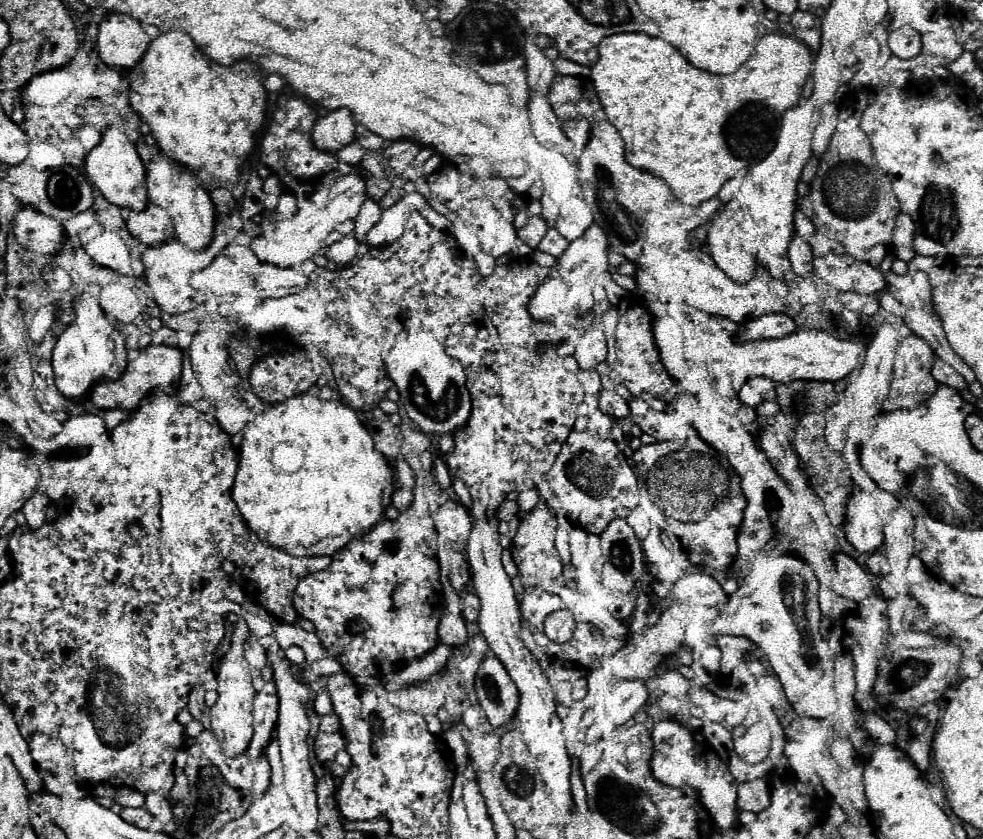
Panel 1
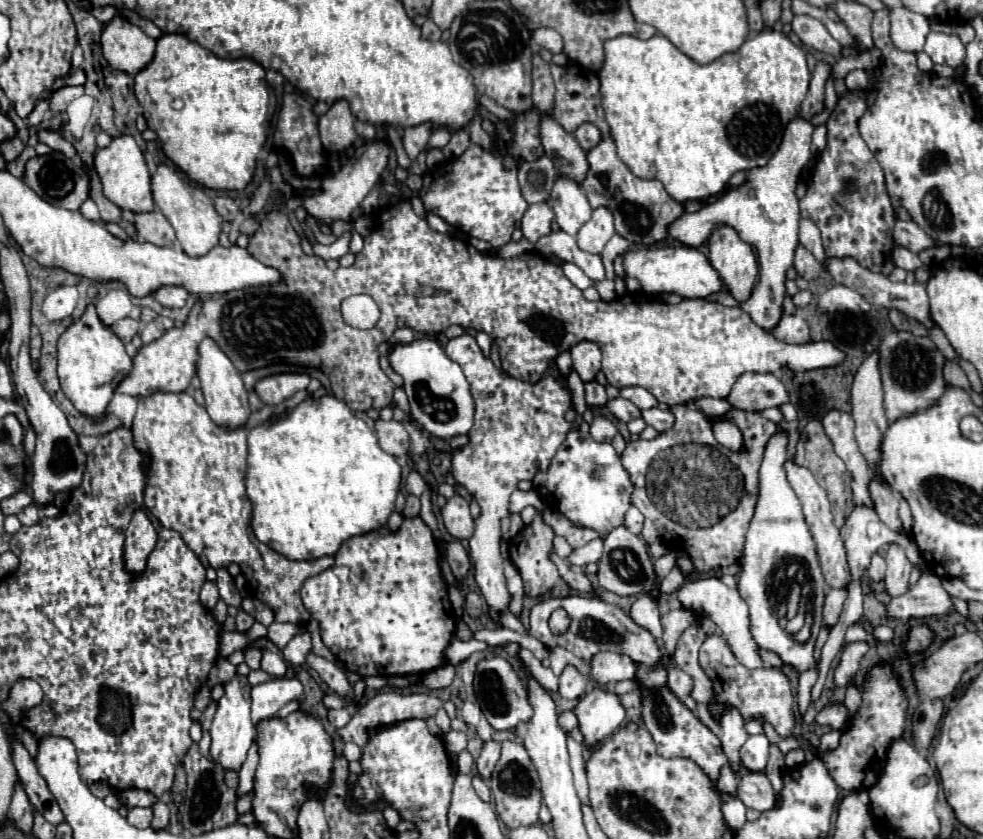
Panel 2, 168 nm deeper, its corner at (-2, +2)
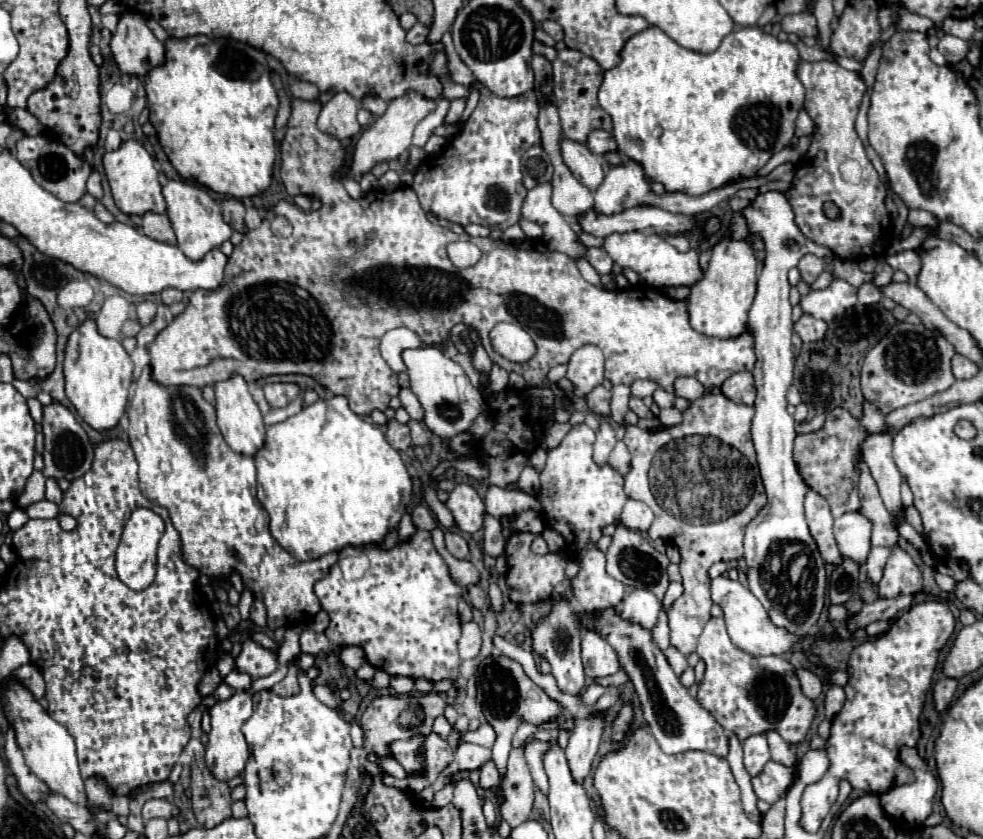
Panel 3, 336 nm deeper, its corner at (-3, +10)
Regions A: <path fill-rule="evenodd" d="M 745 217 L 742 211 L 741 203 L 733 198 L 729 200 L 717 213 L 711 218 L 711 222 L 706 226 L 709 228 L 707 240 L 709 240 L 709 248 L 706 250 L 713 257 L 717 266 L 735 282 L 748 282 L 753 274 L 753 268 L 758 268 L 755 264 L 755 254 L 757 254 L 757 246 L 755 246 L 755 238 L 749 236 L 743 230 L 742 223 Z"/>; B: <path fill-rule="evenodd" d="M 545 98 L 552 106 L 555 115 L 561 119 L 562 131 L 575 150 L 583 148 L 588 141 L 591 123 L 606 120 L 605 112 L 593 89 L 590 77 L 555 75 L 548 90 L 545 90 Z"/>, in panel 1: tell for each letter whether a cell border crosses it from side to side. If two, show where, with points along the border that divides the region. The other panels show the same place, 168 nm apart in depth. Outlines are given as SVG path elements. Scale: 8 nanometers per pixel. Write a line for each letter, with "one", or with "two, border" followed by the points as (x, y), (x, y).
A: one
B: two, border (562, 121), (577, 116), (584, 117), (590, 123)

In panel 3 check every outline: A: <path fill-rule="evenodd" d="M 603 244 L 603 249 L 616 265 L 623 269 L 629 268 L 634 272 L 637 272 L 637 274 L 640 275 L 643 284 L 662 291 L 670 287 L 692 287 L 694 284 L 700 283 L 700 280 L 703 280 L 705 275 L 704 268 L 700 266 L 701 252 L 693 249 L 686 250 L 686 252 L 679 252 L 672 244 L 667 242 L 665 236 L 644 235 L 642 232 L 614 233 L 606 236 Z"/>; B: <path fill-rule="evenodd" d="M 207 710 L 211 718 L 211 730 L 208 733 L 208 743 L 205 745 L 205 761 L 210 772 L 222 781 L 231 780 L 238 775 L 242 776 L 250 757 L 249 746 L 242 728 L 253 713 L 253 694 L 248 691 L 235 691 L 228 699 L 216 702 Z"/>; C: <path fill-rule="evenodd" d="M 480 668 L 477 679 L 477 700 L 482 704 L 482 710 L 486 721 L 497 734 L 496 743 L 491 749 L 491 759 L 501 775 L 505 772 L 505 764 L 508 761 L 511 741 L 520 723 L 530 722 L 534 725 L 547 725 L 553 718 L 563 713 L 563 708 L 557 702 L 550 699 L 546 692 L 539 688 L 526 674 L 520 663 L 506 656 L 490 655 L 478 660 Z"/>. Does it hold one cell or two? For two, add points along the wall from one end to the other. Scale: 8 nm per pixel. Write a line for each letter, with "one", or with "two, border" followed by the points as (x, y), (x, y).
A: one
B: one
C: one

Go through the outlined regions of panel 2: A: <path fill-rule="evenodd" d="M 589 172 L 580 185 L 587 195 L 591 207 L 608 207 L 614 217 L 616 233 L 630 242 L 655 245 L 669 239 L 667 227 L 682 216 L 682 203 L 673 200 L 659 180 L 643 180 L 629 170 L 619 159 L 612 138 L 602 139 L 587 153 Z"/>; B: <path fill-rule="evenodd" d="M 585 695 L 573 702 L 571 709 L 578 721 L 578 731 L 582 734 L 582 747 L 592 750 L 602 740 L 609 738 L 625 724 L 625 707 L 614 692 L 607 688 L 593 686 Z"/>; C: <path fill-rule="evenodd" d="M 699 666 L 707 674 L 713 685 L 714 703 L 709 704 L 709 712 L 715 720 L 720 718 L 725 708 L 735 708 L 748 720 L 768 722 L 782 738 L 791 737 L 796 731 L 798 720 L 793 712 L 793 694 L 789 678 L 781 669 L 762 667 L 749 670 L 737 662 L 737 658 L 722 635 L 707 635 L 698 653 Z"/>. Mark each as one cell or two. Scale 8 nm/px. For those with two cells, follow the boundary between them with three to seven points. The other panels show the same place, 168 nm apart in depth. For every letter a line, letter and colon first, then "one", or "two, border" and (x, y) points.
A: one
B: one
C: one

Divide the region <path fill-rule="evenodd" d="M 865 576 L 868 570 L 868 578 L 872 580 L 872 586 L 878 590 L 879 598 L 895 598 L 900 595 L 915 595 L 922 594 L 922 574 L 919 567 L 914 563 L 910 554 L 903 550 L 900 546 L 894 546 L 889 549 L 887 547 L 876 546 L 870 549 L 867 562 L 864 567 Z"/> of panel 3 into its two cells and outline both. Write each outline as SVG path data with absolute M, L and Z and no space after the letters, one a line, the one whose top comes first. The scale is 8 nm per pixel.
M876 546L870 549L870 555L868 555L864 570L865 576L866 571L868 570L868 578L872 580L872 586L874 587L882 580L884 567L890 551L891 549L882 546Z
M900 546L891 548L882 580L877 584L879 598L922 594L922 574L910 554Z

